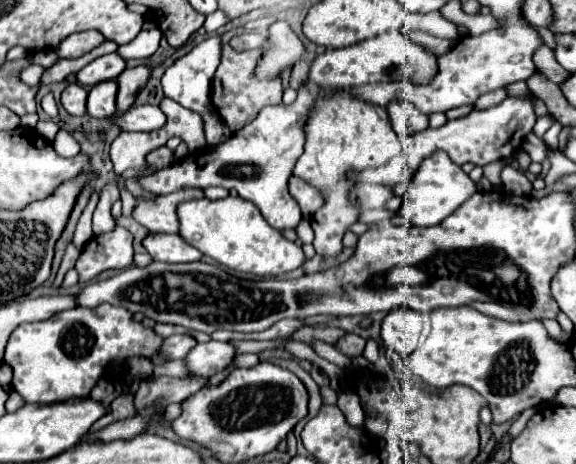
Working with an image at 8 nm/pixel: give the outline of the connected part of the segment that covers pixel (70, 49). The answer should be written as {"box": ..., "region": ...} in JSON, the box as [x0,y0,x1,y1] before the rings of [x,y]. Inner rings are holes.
{"box":[52,31,104,59],"region":[[[84,31],[84,33],[68,35],[52,49],[56,51],[59,58],[77,59],[84,53],[92,51],[94,47],[98,47],[102,41],[104,37],[100,35],[100,31]]]}

